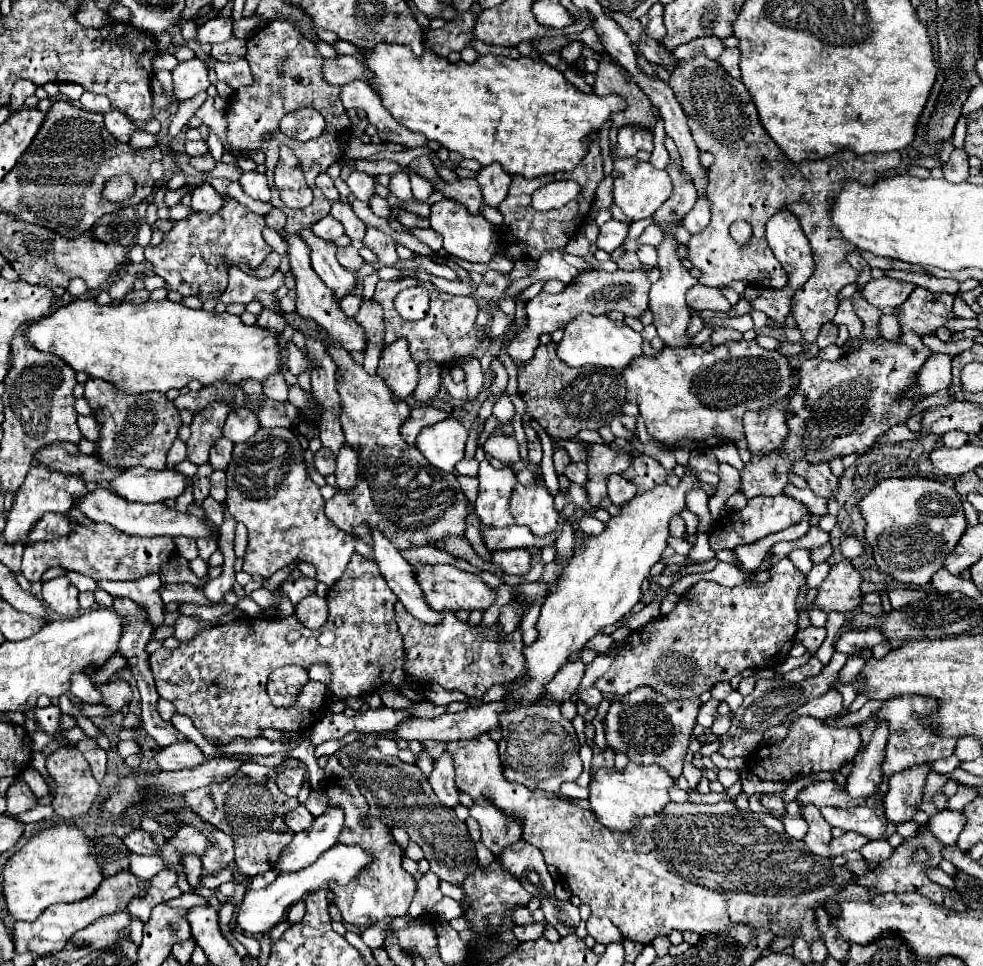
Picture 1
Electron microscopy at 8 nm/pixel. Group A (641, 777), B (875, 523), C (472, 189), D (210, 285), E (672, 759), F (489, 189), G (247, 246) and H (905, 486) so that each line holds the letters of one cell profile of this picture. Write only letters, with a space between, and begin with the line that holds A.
A
B H
C
D G
E
F

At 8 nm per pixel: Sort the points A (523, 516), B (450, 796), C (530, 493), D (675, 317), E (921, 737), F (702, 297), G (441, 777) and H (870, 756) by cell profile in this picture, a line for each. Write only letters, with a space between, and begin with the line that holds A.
A C
B G
D
E
F
H

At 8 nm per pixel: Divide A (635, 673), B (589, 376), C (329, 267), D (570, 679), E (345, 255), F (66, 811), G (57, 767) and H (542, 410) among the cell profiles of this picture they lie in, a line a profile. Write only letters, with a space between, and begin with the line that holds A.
A
B H
C
D
E
F G

